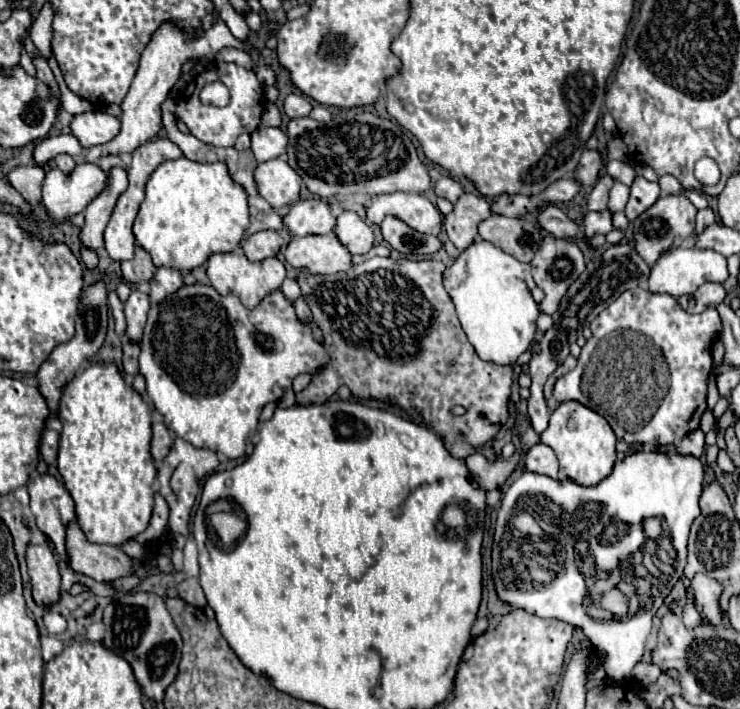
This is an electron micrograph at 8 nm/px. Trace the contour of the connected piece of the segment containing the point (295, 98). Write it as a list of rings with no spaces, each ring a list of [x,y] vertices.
[[[291,93],[287,95],[285,99],[285,113],[291,117],[291,119],[299,119],[299,117],[307,117],[311,113],[313,105],[311,105],[311,99],[307,95],[301,95],[301,93]]]

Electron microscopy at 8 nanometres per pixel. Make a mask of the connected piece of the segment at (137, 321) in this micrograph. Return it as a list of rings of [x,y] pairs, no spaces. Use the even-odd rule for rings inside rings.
[[[137,289],[131,291],[127,303],[125,303],[125,317],[127,317],[127,337],[133,341],[141,339],[145,321],[147,321],[147,311],[149,311],[149,295],[141,293]]]

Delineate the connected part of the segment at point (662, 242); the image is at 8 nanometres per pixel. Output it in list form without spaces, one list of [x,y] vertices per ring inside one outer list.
[[[661,195],[653,207],[649,207],[631,223],[631,235],[641,259],[647,261],[647,265],[653,265],[659,259],[661,251],[683,245],[683,241],[691,237],[695,231],[695,215],[695,205],[683,195]]]

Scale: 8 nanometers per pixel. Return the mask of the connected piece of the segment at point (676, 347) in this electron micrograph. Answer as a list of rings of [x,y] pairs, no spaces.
[[[631,289],[619,295],[597,319],[589,325],[593,337],[581,349],[577,367],[555,383],[549,409],[557,409],[563,401],[579,401],[581,405],[603,415],[619,441],[675,445],[687,433],[699,427],[699,419],[707,409],[707,377],[711,371],[711,343],[721,333],[721,319],[715,307],[699,315],[683,311],[675,297],[657,295],[645,289]]]

